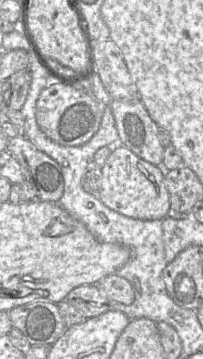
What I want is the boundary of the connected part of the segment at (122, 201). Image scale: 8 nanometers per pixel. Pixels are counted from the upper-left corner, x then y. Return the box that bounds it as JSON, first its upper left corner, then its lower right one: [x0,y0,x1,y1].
[98,145,170,220]

